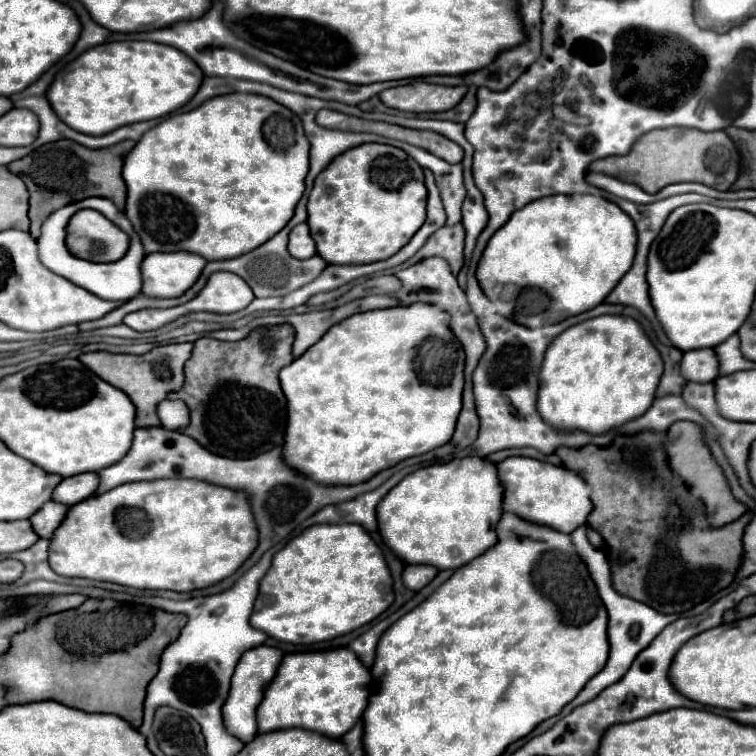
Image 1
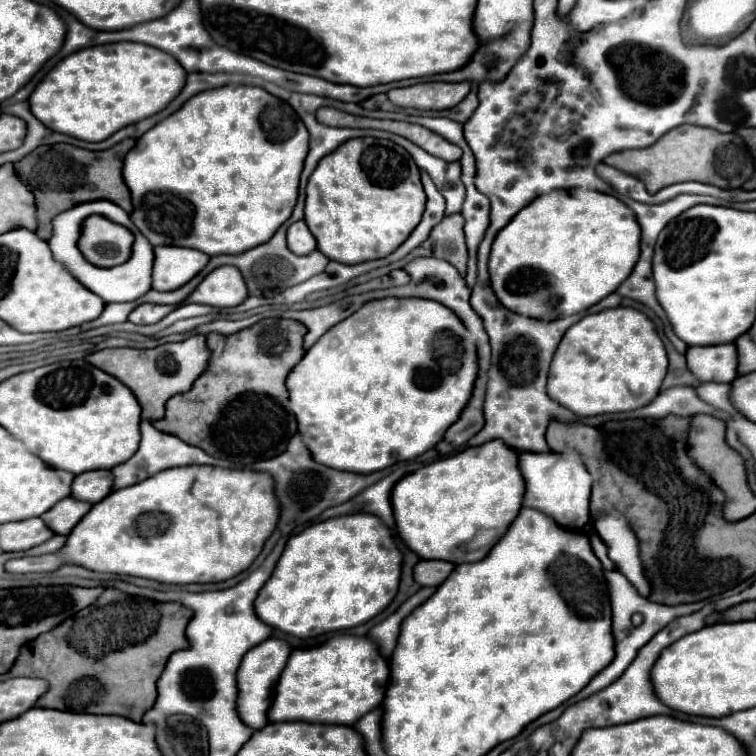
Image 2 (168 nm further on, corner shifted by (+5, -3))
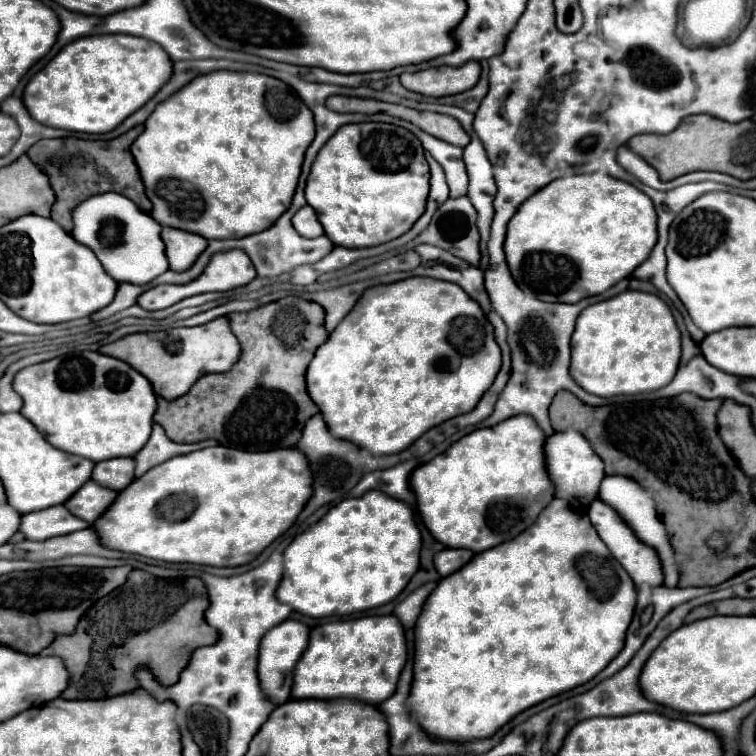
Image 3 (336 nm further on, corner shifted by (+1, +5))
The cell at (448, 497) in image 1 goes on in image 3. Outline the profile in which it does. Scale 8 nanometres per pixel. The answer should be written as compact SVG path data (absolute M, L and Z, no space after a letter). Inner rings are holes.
M517 414L493 428L477 428L459 438L447 452L419 466L411 474L411 488L417 496L417 512L429 532L449 548L469 548L473 552L489 550L505 540L519 536L541 510L555 498L555 484L545 468L545 434L527 414Z

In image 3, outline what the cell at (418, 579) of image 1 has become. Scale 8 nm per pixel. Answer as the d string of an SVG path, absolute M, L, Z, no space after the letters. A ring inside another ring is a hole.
M445 548L443 552L439 552L435 556L435 568L441 576L449 576L453 574L455 570L463 568L471 558L473 558L475 552L471 550L463 550L463 548Z

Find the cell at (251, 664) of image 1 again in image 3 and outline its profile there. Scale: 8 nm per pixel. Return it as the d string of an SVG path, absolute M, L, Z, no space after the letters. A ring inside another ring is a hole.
M285 620L263 636L259 650L259 678L261 688L269 694L269 700L273 700L275 704L283 704L291 698L295 664L307 650L307 644L309 644L309 628L299 620Z

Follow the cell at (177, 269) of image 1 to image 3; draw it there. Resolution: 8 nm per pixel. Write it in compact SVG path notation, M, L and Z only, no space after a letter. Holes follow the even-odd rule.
M163 226L161 238L167 246L167 258L171 270L187 270L195 258L207 248L207 240L199 238L199 234L187 234L187 230L175 230Z

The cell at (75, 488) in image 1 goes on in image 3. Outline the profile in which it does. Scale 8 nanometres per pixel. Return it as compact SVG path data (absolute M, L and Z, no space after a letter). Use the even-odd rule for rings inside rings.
M111 458L95 464L93 480L101 486L123 490L135 480L135 460L133 458Z

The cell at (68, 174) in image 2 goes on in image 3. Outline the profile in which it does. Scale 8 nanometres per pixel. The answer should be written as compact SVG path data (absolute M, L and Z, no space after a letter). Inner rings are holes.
M135 126L129 132L113 138L113 146L111 142L87 142L87 140L77 140L77 138L59 138L59 140L39 140L33 148L29 148L29 158L51 178L51 186L57 194L57 202L53 204L51 210L51 218L65 226L65 230L73 228L71 222L71 214L75 210L75 206L79 206L79 202L87 200L93 194L99 192L121 192L127 198L133 198L139 208L143 212L151 212L151 202L145 194L145 186L143 180L139 176L139 168L135 166L135 160L129 154L131 144L135 142L135 138L143 132L143 126ZM101 154L105 154L105 168L101 168ZM129 154L129 156L127 156ZM77 168L85 168L91 170L87 174L79 174Z

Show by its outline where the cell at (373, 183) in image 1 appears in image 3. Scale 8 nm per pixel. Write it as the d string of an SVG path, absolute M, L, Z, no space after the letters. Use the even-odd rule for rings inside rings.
M361 122L341 126L323 146L307 178L307 204L313 206L333 244L369 248L405 234L425 212L429 164L419 138L395 124Z

